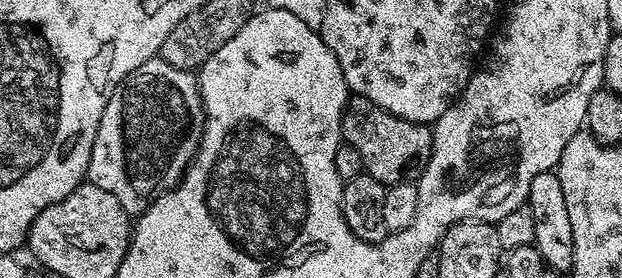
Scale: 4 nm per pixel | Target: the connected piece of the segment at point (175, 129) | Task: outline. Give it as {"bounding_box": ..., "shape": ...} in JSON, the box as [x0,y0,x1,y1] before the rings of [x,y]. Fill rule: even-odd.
{"bounding_box":[86,57,202,217],"shape":[[[157,57],[146,61],[138,69],[134,69],[122,82],[114,89],[114,93],[106,101],[106,109],[102,109],[102,121],[98,121],[98,133],[94,133],[94,149],[90,153],[90,165],[86,176],[87,182],[98,185],[98,189],[106,189],[106,193],[114,193],[122,205],[122,209],[127,211],[129,216],[138,217],[141,213],[159,197],[163,191],[170,191],[181,179],[184,178],[184,170],[187,169],[192,158],[196,155],[196,150],[200,148],[200,132],[202,130],[202,104],[200,102],[200,92],[198,90],[198,79],[191,70],[186,68],[175,68]]]}

